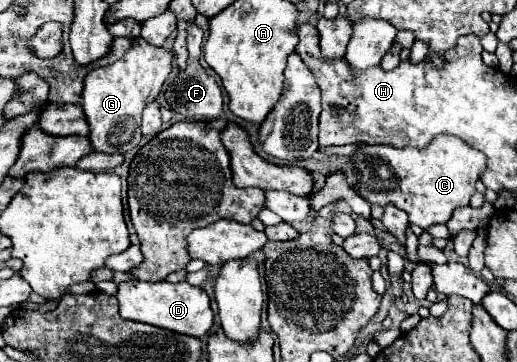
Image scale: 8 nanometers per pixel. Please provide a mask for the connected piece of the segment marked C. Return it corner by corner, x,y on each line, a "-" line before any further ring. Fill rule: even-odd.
437,135
433,141
423,147
393,147
393,145
361,145
353,153
353,173
357,175
355,189
369,205
389,205
393,203
397,209
409,215
409,221
419,225
421,229
429,229
435,223
447,223
453,209
467,207
471,195
475,193
475,181
479,173
485,169
485,157
477,149
471,149
459,137
453,135

